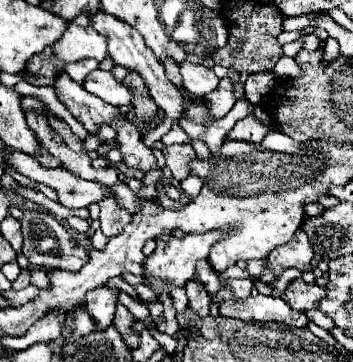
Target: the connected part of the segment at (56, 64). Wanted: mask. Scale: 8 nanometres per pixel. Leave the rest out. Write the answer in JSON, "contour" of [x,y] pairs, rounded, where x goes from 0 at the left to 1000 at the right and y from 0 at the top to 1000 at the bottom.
{"contour":[[[133,127],[116,149],[105,149],[105,160],[88,160],[76,177],[76,193],[110,215],[88,227],[99,238],[133,238],[133,232],[150,238],[161,227],[161,204],[173,204],[178,188],[184,188],[184,171],[156,160],[144,127]]]}

